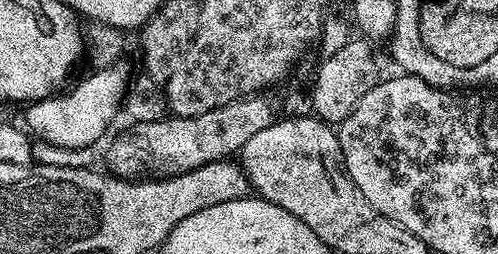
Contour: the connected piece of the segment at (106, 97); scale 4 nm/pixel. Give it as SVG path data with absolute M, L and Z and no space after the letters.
M117 63L107 67L100 67L95 70L93 77L80 81L73 87L66 97L50 96L42 101L33 101L27 106L24 113L23 124L30 130L33 138L45 141L48 145L57 145L60 149L88 149L108 129L108 124L115 119L116 113L121 112L124 103L124 93L130 84L130 72L124 63Z

